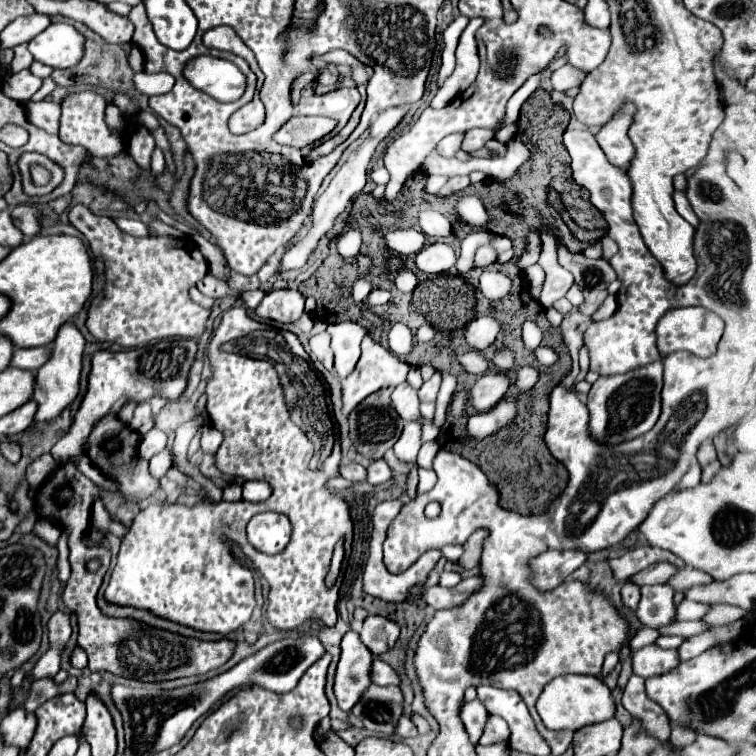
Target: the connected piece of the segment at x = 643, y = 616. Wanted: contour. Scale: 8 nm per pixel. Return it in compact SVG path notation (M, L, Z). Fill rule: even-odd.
M668 584L642 586L642 598L636 610L636 616L642 626L658 630L676 622L676 604L674 590Z

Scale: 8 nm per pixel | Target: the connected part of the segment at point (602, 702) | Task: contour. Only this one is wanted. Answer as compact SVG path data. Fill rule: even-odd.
M564 674L548 682L536 702L536 710L550 730L578 730L584 724L610 720L616 712L616 702L612 690L604 684L602 678L582 676L582 674Z

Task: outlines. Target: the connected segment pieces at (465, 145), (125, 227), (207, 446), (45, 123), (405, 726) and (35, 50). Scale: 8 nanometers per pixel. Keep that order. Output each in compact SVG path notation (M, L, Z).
M468 130L464 140L462 140L462 150L464 152L478 150L478 148L482 148L492 138L494 138L494 132L490 132L490 130Z
M112 218L114 224L122 231L136 237L148 236L150 233L149 225L136 219Z
M208 422L202 426L202 450L204 452L216 452L218 446L222 444L224 436L220 432L216 432Z
M28 102L28 120L30 120L30 124L42 128L44 132L58 134L60 104L54 104L54 102Z
M402 716L402 718L400 718L400 724L398 724L398 728L396 728L396 734L402 736L402 738L406 738L406 736L416 736L416 734L418 734L416 724L412 722L410 716Z
M50 24L34 40L28 50L36 62L52 68L70 68L82 58L82 34L70 24Z

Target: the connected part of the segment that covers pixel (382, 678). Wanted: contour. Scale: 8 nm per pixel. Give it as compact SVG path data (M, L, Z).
M378 658L372 662L372 680L374 680L374 684L378 684L378 686L390 686L390 684L400 686L400 676L398 676L398 672L396 672L392 666L388 666L386 662L378 660Z

